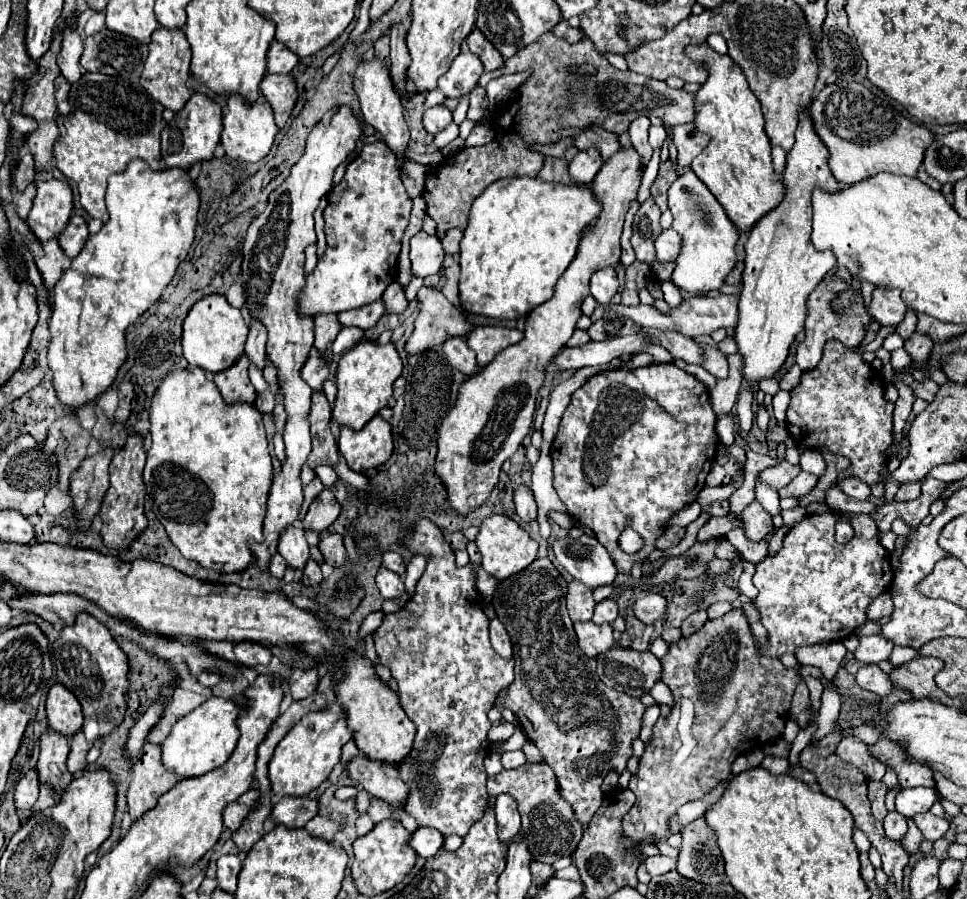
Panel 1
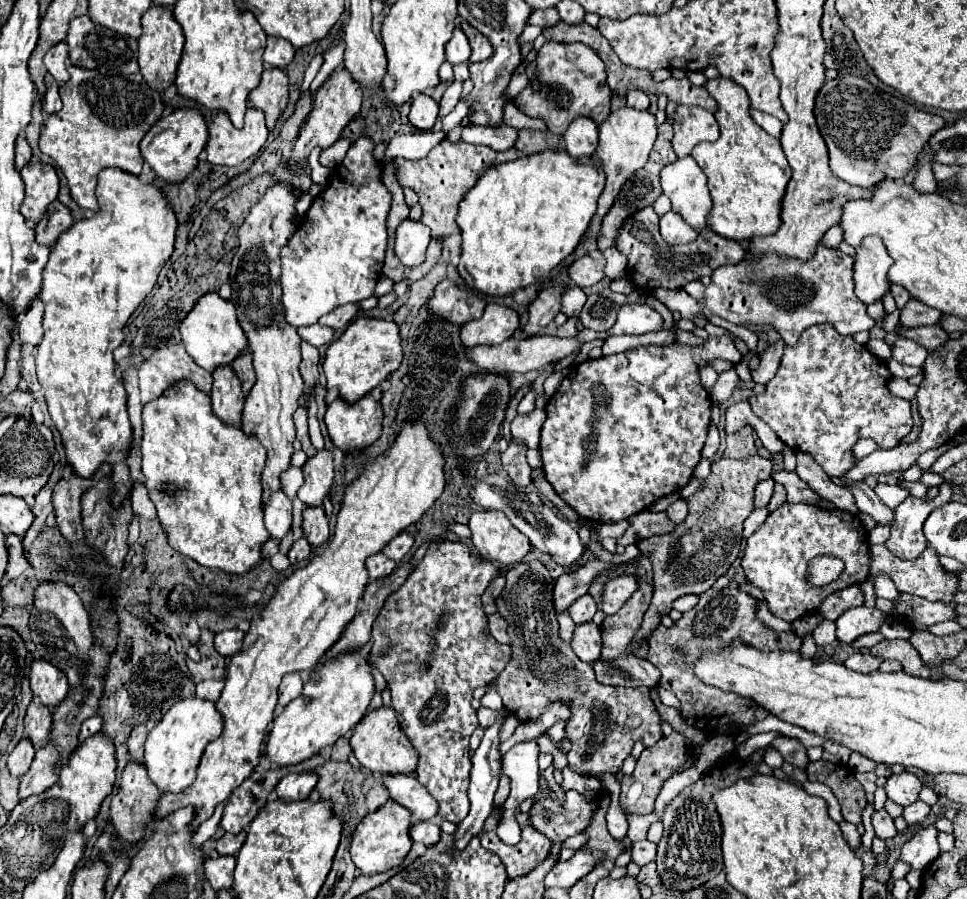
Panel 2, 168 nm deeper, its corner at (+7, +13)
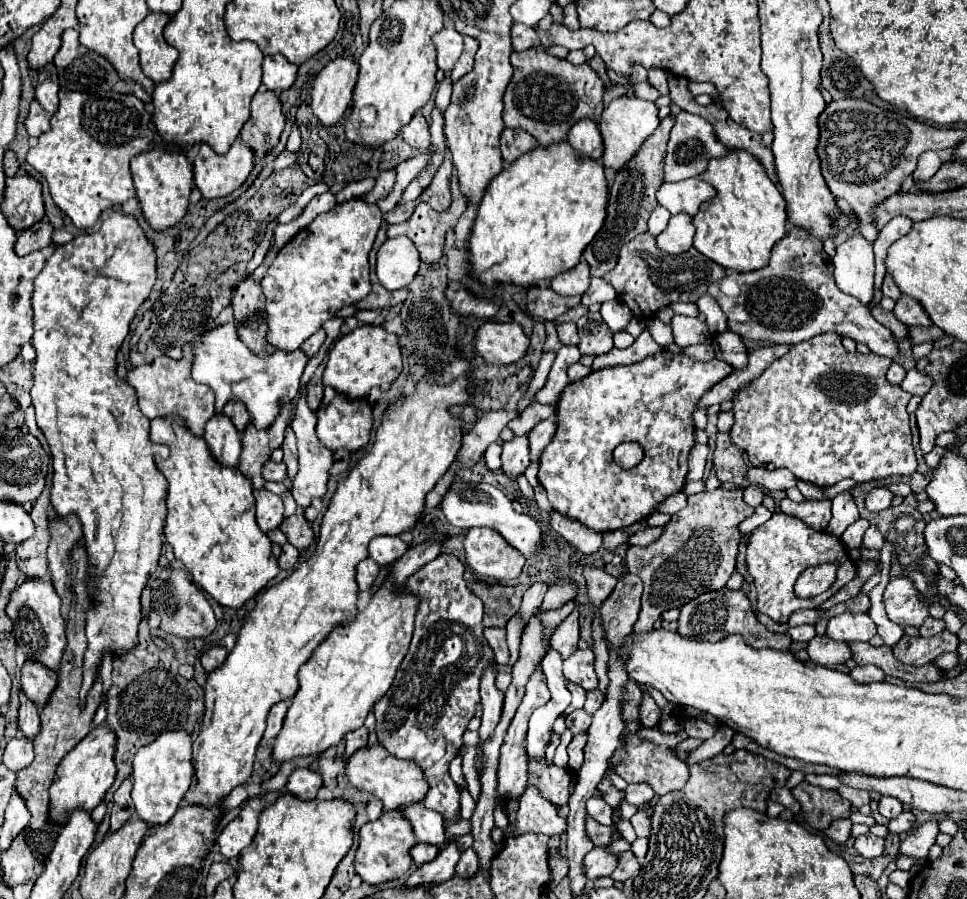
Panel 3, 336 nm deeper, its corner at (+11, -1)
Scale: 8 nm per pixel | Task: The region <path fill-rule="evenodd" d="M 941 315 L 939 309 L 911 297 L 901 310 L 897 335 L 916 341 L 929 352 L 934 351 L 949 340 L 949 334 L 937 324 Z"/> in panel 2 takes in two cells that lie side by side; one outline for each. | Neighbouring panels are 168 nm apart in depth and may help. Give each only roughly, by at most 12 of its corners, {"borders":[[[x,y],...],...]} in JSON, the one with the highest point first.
{"borders":[[[911,297],[899,321],[907,328],[936,325],[943,315]],[[936,325],[907,328],[898,334],[934,351],[949,340],[949,334]]]}

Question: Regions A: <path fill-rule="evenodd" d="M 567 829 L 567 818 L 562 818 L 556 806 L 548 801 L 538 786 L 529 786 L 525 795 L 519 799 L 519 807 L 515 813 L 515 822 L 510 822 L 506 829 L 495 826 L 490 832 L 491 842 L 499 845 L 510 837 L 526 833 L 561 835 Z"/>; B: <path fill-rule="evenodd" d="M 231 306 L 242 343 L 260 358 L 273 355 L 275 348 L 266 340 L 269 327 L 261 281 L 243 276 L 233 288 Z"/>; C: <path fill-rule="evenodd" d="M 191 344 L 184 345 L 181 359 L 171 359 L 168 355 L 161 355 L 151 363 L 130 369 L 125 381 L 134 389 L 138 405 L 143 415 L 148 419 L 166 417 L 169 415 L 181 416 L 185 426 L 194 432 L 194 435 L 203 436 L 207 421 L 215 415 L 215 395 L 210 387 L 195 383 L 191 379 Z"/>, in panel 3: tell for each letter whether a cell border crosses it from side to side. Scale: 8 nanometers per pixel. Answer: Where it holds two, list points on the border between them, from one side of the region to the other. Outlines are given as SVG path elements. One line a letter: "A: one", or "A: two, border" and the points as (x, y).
A: one
B: one
C: one

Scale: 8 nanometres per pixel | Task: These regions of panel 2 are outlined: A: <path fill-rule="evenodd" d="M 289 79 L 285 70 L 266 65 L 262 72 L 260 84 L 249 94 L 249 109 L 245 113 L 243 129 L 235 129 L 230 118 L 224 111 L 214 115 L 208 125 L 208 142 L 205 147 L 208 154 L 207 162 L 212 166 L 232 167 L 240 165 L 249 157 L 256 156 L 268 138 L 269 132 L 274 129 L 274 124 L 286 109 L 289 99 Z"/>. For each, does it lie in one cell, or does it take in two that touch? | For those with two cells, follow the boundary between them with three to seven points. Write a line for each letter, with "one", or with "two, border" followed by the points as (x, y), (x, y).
A: two, border (249, 107), (257, 108), (263, 114), (264, 124), (269, 131)

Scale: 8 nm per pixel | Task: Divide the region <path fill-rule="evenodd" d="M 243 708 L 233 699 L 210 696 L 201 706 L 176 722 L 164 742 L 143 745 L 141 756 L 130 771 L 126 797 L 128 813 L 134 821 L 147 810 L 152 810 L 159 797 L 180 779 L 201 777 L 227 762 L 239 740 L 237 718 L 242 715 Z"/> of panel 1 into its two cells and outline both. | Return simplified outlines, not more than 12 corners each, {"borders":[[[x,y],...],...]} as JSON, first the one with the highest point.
{"borders":[[[213,695],[180,718],[162,742],[178,778],[227,762],[243,708]],[[146,743],[134,763],[128,813],[138,820],[179,781]]]}

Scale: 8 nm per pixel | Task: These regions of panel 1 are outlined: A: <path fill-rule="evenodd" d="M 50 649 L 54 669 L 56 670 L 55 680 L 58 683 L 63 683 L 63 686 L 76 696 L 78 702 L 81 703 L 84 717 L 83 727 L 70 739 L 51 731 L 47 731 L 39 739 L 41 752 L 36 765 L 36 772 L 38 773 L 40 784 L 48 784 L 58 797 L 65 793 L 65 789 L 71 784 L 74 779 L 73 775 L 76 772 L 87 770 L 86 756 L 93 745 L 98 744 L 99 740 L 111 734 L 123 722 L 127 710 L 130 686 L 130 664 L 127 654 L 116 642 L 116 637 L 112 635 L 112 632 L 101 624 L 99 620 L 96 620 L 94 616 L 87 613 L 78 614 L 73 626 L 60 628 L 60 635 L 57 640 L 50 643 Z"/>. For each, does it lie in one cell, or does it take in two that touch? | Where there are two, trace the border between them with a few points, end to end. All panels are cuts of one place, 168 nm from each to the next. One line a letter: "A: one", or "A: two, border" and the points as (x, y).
A: two, border (70, 739), (66, 767), (72, 775)

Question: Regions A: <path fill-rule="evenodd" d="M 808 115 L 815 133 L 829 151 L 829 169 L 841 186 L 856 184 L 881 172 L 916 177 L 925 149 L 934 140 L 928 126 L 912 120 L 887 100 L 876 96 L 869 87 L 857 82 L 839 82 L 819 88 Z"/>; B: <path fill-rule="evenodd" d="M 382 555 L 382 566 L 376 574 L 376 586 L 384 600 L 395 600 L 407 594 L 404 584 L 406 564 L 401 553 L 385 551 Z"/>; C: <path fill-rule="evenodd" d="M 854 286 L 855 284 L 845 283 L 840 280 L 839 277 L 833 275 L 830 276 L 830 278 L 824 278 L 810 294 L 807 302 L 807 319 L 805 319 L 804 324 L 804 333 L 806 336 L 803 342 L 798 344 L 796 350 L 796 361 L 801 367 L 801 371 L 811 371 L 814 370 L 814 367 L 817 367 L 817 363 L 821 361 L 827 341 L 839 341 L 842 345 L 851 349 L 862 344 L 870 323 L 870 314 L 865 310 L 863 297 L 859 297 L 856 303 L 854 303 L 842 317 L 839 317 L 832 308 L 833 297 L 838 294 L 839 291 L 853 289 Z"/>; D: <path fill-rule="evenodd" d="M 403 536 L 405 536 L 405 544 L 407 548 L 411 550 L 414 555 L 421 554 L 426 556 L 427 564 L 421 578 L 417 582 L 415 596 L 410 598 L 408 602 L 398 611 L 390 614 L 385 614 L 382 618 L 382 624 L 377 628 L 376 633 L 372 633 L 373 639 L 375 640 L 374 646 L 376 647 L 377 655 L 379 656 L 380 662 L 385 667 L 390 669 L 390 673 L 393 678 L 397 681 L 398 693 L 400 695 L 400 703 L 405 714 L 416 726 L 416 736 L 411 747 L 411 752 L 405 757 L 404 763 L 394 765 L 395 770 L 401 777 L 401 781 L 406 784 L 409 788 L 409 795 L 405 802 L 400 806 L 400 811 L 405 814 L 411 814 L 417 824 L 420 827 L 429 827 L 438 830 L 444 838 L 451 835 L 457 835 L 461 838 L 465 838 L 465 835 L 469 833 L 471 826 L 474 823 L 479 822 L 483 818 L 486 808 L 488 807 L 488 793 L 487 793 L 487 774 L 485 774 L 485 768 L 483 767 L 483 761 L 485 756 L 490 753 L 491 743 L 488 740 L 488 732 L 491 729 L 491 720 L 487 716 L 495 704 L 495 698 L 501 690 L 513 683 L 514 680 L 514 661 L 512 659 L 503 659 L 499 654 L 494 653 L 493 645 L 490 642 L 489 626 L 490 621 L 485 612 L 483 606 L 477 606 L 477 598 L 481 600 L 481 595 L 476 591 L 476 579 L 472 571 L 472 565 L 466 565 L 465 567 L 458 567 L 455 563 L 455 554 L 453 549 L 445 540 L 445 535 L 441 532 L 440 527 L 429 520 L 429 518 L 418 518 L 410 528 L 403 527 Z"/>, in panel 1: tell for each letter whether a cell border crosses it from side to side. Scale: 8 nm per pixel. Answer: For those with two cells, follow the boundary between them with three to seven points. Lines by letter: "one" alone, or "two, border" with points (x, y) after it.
A: one
B: two, border (382, 564), (392, 571), (403, 577)
C: one
D: one

